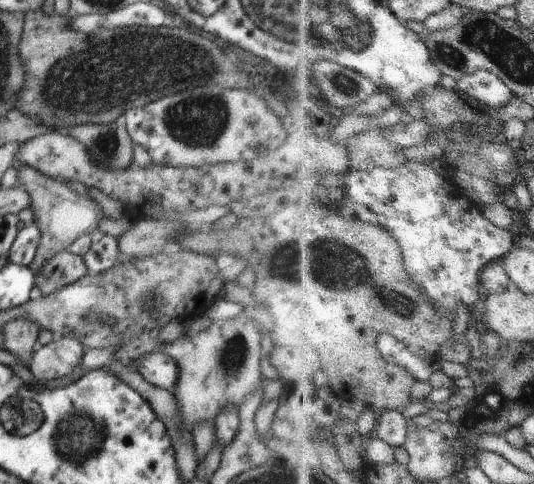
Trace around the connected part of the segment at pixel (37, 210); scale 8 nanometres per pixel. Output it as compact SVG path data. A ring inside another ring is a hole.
M17 162L18 164L18 179L16 181L16 186L19 186L30 199L30 208L34 211L36 229L41 232L38 248L36 250L36 256L33 258L33 262L29 265L34 272L34 278L37 279L40 276L40 270L42 266L52 258L56 256L59 252L68 251L70 245L82 235L90 235L98 229L98 224L102 222L102 218L105 218L100 204L94 199L86 198L86 196L80 196L76 194L70 185L62 183L61 181L56 180L55 178L50 178L45 174L42 174L38 169L28 166L28 164L22 164L22 162Z

